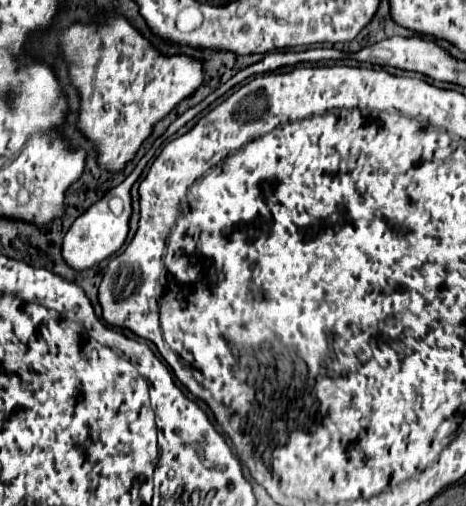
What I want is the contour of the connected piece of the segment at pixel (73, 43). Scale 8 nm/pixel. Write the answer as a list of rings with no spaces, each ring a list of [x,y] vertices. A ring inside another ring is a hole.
[[[111,17],[109,25],[87,27],[75,23],[65,31],[63,47],[71,61],[75,55],[71,75],[81,89],[77,128],[89,141],[97,143],[99,165],[109,171],[123,169],[151,135],[153,125],[163,119],[175,103],[189,97],[204,79],[203,61],[185,55],[163,57],[123,17]]]

